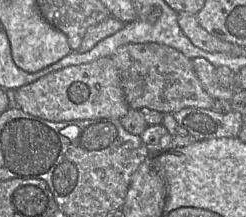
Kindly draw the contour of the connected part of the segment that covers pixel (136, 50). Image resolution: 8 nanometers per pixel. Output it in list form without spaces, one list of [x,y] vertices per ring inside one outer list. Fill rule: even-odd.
[[[152,42],[126,44],[110,58],[119,72],[126,102],[132,110],[151,109],[165,114],[188,107],[213,107],[214,99],[202,87],[192,59],[170,46]]]

